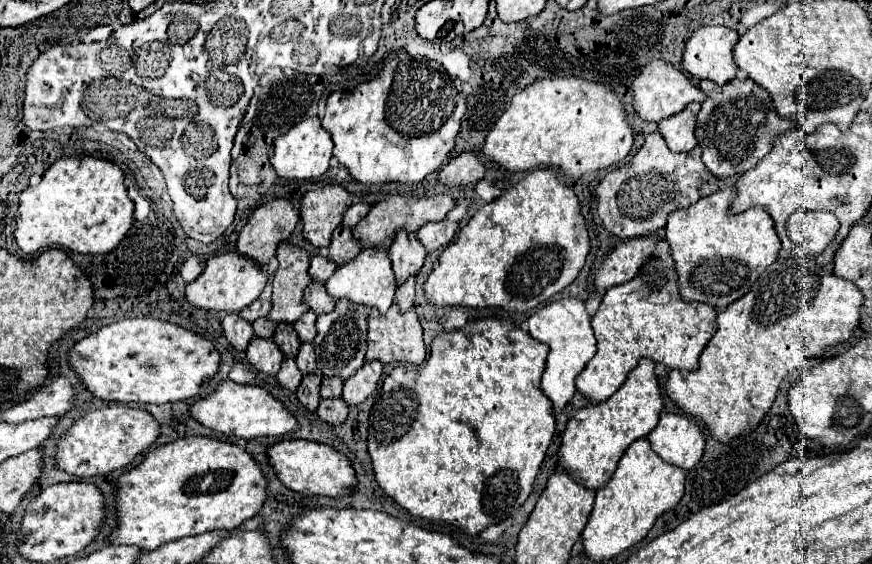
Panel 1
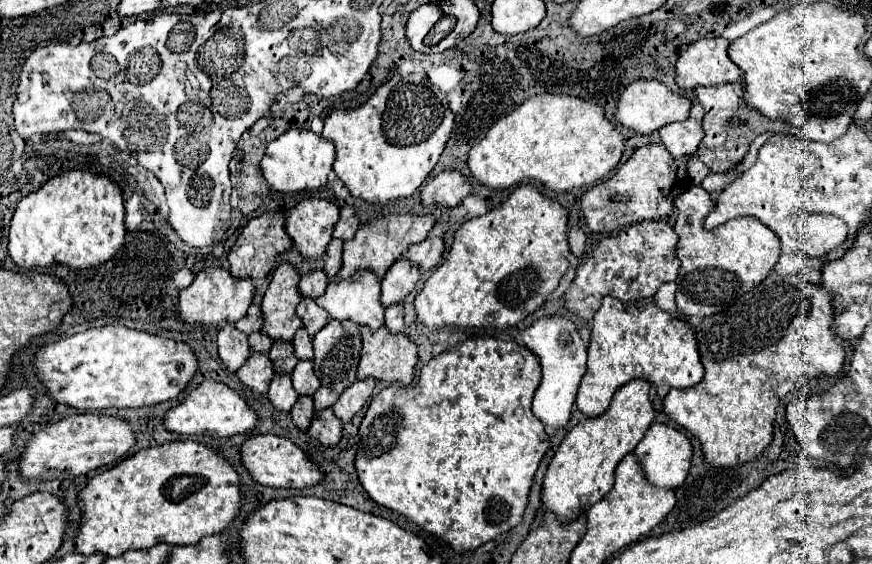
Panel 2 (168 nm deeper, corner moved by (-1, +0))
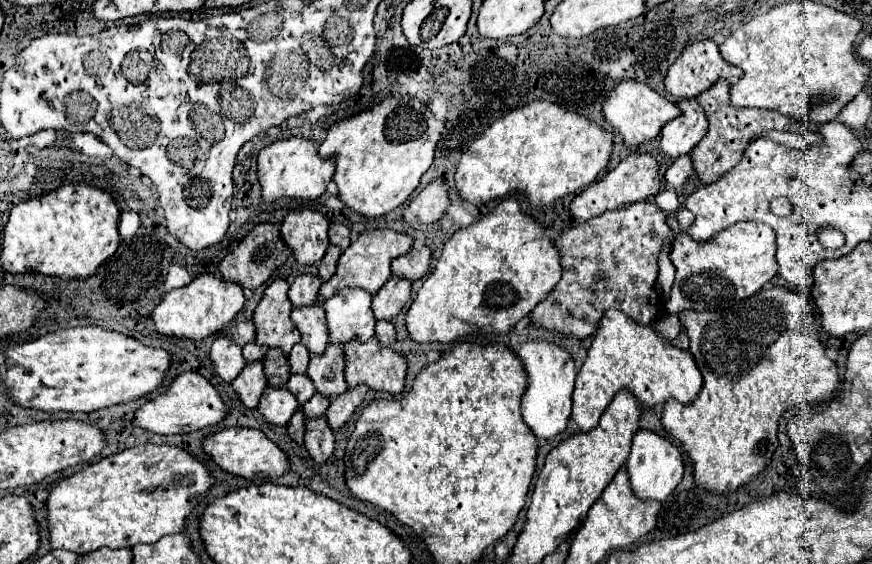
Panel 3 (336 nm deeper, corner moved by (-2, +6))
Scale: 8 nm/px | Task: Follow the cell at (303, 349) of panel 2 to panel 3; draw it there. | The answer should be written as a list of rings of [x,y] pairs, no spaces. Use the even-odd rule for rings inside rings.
[[[296,343],[296,345],[292,347],[290,357],[288,357],[292,373],[304,373],[304,371],[308,369],[308,359],[310,359],[308,355],[310,355],[310,353],[308,353],[308,349],[304,349],[302,343]]]

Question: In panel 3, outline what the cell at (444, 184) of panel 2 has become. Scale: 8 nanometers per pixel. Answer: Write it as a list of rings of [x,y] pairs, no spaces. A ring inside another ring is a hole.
[[[434,179],[404,209],[404,219],[412,225],[438,221],[450,205],[450,189],[442,179]]]

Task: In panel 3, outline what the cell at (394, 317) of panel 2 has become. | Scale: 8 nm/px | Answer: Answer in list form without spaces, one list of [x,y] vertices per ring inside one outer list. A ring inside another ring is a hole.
[[[378,321],[376,325],[376,337],[382,345],[392,345],[396,339],[396,327],[392,321]]]

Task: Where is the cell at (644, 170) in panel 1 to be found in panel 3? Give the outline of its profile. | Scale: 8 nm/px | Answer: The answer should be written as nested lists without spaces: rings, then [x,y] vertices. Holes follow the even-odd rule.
[[[630,153],[626,159],[622,159],[616,169],[608,171],[602,179],[594,181],[592,185],[588,185],[580,195],[574,197],[570,211],[576,219],[592,219],[598,217],[606,211],[616,211],[622,209],[626,205],[638,203],[638,201],[650,201],[658,195],[660,191],[660,169],[656,159],[650,153]]]

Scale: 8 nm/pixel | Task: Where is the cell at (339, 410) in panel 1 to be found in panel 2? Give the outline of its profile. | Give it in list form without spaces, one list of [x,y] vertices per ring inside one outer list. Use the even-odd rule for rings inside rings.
[[[331,409],[317,411],[307,433],[315,441],[319,441],[323,447],[331,447],[341,441],[341,423],[339,423],[339,419],[335,419]]]

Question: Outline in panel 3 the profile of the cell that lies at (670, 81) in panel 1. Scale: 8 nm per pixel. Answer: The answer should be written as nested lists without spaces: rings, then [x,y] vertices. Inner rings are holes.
[[[628,79],[628,81],[622,81],[620,85],[616,85],[616,89],[606,99],[602,113],[604,113],[606,121],[622,133],[624,143],[628,147],[638,147],[638,143],[654,139],[668,121],[672,121],[680,115],[680,109],[676,103],[672,103],[664,95],[656,93],[648,83]]]

